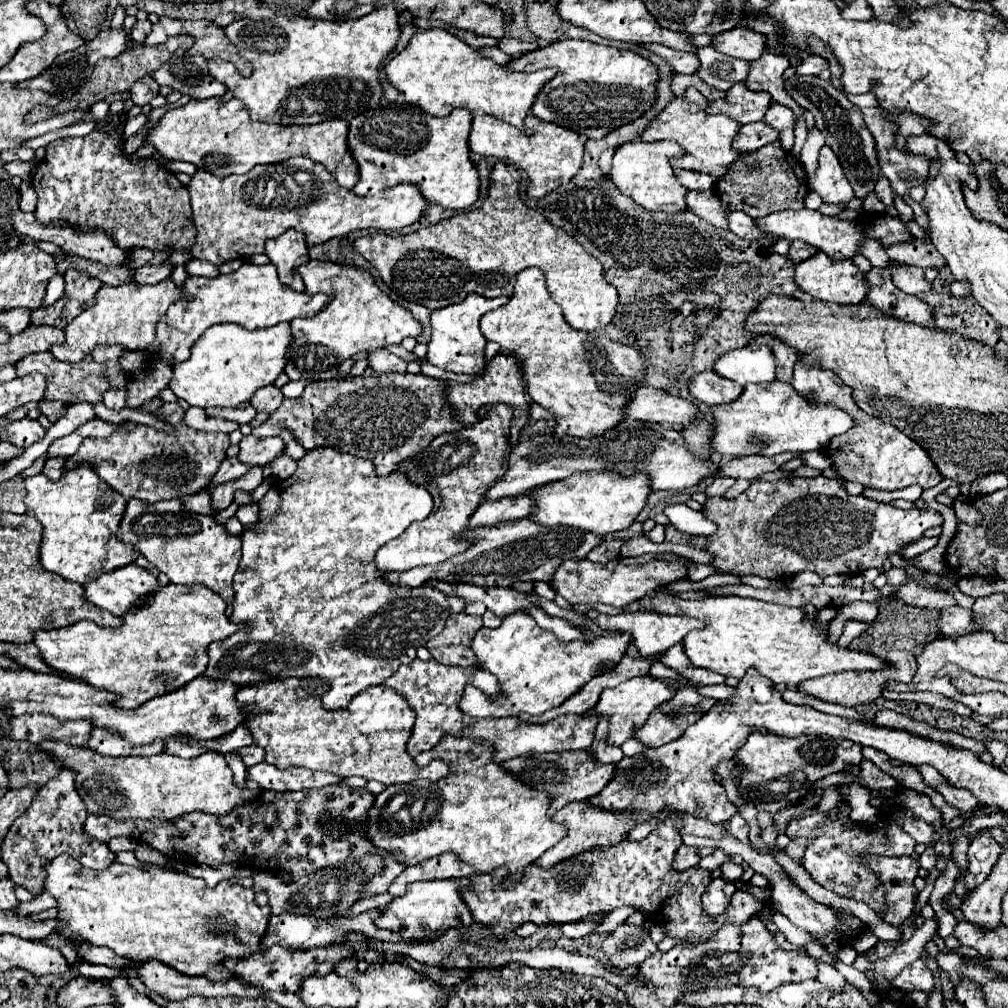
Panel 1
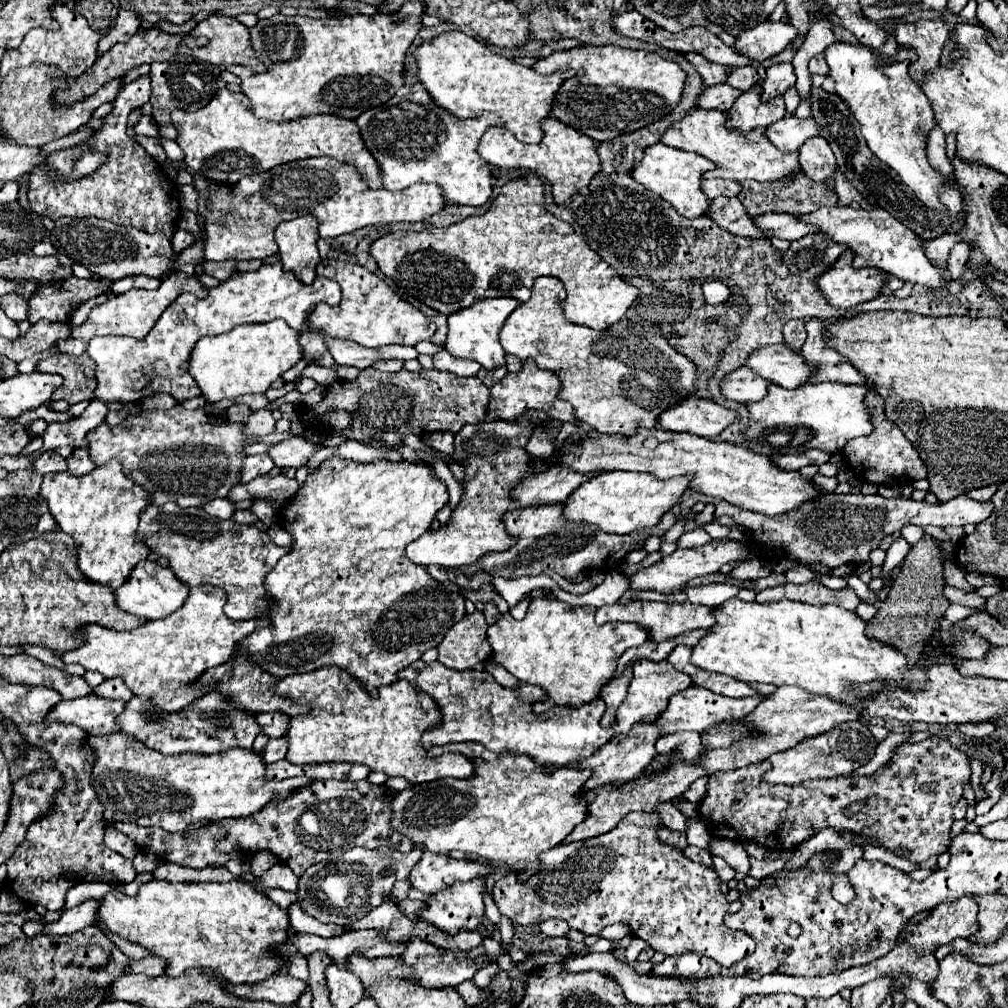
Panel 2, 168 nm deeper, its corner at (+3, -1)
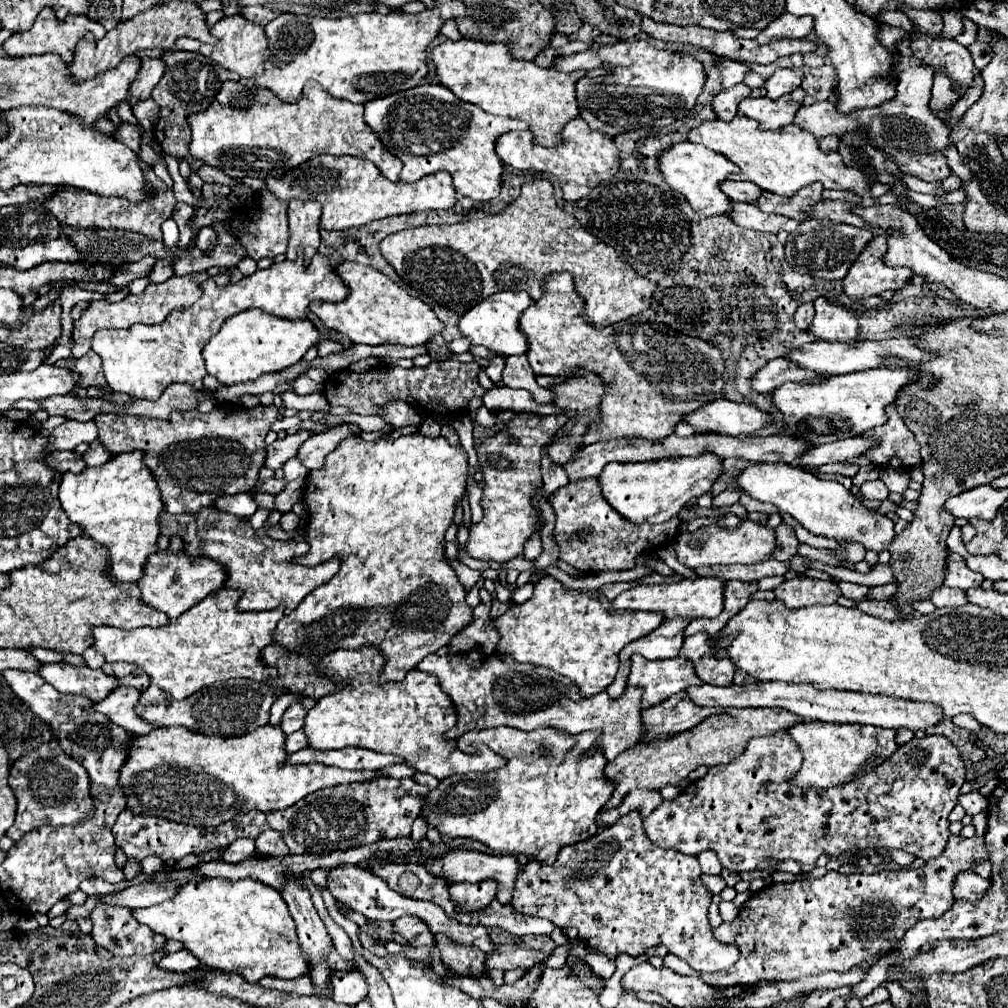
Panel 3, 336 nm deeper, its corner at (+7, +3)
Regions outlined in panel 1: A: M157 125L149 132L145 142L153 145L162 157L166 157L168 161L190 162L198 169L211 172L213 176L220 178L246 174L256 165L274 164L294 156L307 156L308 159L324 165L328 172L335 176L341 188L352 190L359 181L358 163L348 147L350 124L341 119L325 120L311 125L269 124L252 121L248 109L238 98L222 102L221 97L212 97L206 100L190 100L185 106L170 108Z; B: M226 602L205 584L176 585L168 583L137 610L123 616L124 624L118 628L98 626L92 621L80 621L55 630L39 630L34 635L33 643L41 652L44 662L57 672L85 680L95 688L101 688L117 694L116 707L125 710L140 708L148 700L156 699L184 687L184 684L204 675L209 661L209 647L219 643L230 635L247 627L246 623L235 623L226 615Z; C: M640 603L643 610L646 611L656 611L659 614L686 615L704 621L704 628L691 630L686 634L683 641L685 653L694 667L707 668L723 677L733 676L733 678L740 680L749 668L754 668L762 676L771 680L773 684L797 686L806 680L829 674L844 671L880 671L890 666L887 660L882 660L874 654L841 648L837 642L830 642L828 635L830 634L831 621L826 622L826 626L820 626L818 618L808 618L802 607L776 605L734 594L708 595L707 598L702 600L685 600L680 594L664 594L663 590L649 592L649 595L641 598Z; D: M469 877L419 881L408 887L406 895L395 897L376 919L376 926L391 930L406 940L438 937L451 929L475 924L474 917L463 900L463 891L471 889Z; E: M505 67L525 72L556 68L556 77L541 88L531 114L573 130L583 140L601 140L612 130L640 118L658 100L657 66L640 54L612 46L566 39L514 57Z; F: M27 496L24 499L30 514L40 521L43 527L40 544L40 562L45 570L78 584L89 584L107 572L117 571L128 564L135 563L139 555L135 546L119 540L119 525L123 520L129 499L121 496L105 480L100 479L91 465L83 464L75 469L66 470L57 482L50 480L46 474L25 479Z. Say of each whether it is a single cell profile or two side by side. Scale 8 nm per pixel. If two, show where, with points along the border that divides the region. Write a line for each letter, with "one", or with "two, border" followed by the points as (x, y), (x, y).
A: one
B: one
C: one
D: one
E: one
F: one

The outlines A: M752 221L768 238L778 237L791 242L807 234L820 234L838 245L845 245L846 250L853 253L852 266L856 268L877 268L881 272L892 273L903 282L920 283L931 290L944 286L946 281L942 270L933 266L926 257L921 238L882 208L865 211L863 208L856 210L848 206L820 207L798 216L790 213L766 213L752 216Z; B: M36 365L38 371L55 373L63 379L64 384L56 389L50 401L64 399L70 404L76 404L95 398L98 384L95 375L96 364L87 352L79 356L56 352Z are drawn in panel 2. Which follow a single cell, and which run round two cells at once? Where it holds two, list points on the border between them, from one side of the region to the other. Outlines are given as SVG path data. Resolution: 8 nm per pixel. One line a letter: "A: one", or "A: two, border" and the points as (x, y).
A: two, border (797, 216), (799, 220), (812, 224), (818, 233)
B: one

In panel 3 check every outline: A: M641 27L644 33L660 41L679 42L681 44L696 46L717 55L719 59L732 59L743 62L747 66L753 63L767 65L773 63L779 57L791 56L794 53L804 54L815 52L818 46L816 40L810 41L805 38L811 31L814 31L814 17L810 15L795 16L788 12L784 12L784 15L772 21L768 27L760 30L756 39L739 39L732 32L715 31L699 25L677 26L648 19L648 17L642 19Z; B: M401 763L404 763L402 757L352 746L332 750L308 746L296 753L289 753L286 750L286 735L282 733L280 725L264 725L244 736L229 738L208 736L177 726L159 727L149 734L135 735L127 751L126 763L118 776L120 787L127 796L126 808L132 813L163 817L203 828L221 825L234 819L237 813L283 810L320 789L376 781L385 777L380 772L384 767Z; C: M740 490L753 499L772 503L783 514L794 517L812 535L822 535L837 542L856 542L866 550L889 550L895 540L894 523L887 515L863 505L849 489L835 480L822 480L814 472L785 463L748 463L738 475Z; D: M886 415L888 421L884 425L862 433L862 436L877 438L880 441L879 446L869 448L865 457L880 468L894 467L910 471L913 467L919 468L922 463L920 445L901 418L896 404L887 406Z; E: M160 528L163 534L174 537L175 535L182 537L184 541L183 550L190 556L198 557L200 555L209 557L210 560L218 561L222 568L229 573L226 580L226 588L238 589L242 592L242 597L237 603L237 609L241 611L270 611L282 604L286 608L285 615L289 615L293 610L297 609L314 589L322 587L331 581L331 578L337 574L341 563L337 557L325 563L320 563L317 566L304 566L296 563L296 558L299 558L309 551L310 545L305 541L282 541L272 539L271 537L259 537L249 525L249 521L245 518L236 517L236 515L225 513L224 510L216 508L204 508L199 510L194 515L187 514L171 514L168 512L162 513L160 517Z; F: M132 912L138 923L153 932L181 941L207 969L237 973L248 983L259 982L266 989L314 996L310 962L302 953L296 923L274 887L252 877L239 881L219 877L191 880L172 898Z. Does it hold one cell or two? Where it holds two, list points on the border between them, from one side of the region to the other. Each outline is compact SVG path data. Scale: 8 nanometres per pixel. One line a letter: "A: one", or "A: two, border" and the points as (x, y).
A: two, border (804, 38), (781, 38), (763, 43), (755, 40)
B: two, border (290, 753), (285, 759), (293, 764), (321, 762), (343, 769), (379, 770)
C: one
D: one
E: one
F: two, border (309, 976), (305, 974), (286, 979), (267, 975), (259, 981)

